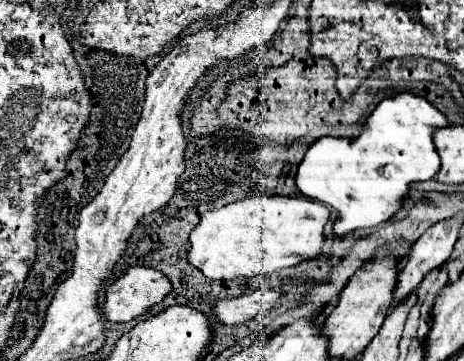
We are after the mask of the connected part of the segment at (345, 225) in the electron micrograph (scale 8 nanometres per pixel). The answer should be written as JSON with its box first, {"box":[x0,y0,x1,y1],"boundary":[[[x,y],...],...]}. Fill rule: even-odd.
{"box":[296,92,448,236],"boundary":[[[404,92],[404,94],[396,94],[392,98],[384,98],[374,108],[374,112],[364,120],[362,134],[358,138],[354,138],[354,142],[348,138],[322,136],[314,144],[310,144],[308,152],[304,154],[304,158],[298,166],[296,186],[304,196],[324,202],[338,212],[338,218],[334,222],[336,236],[344,236],[356,228],[376,226],[376,224],[392,218],[398,212],[402,198],[408,194],[410,182],[434,178],[434,174],[440,168],[440,156],[432,142],[432,130],[436,126],[446,126],[446,124],[448,124],[448,120],[444,118],[444,114],[422,96]]]}

